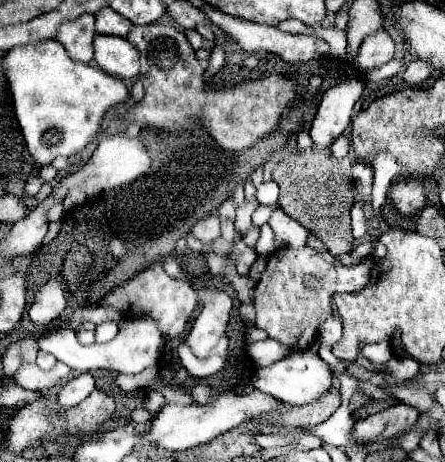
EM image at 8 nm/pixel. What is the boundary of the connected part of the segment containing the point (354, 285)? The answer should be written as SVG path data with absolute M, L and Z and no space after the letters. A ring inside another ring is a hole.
M280 248L276 250L270 258L268 258L268 266L262 274L262 278L258 280L254 290L253 305L255 307L255 325L264 328L268 332L270 338L278 340L284 348L292 350L292 352L304 352L308 350L310 344L316 344L318 351L320 342L318 342L318 326L328 320L332 316L332 306L330 306L330 296L336 293L334 288L344 286L344 290L338 292L358 292L362 290L362 286L366 286L366 282L370 280L370 270L374 266L372 258L364 258L362 262L354 264L354 266L344 266L340 264L336 258L332 256L320 256L320 262L314 268L314 276L306 276L306 262L302 260L302 252L300 250L290 250L292 254L292 284L288 282L288 248ZM324 270L342 270L342 272L324 272ZM308 282L314 282L316 289L308 287Z

